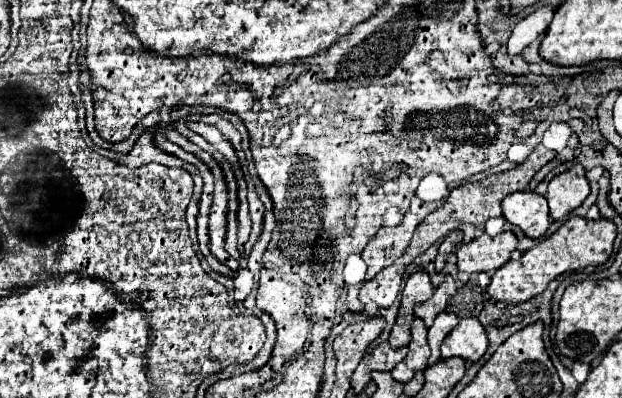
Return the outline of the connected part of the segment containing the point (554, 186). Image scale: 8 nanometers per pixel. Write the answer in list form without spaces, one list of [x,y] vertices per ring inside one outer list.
[[[574,165],[572,169],[556,175],[548,183],[548,205],[550,205],[550,217],[552,219],[564,219],[572,209],[580,207],[582,201],[588,197],[590,187],[584,175],[582,165]]]

